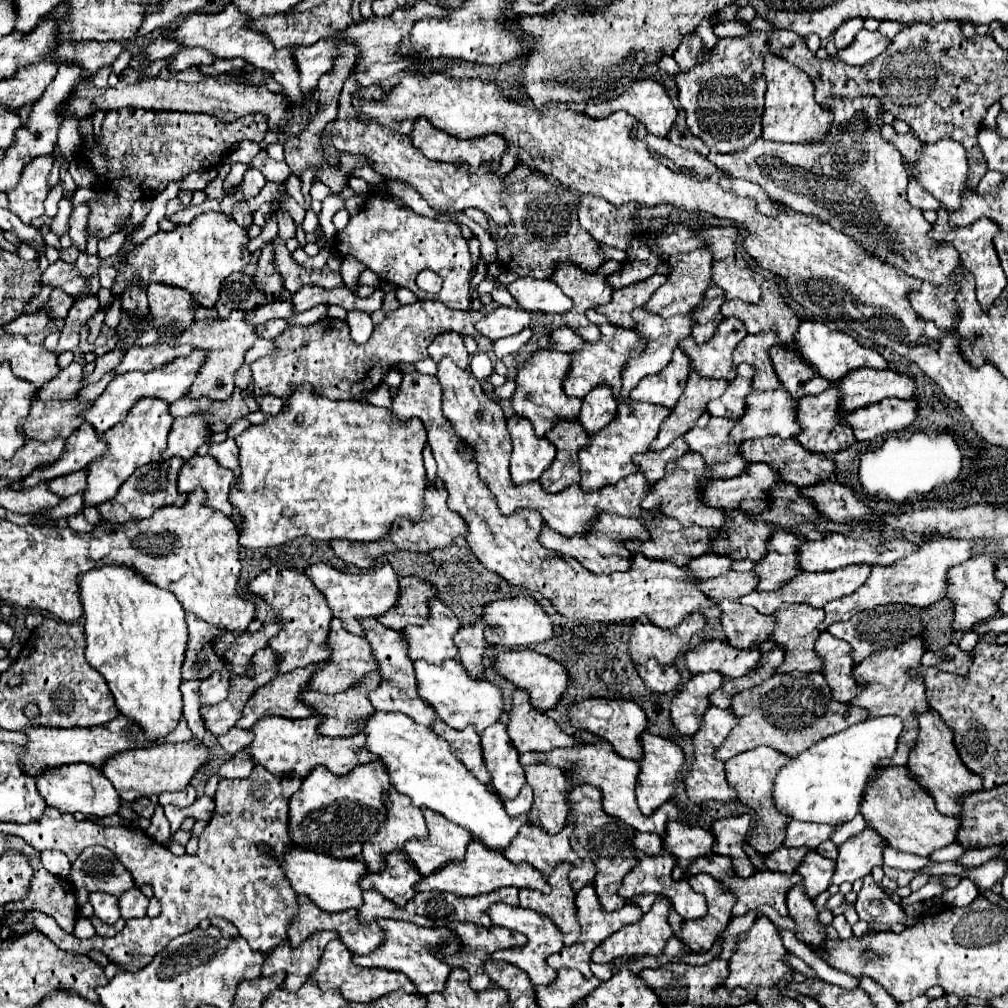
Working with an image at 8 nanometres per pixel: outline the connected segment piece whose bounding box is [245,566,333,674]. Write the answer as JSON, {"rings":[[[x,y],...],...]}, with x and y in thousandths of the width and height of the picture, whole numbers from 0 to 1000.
{"rings":[[[271,562],[251,573],[243,583],[247,589],[261,593],[271,605],[275,617],[279,617],[279,627],[267,635],[267,643],[275,649],[275,667],[289,667],[293,663],[301,663],[307,659],[316,659],[326,651],[322,647],[322,631],[326,629],[328,607],[322,599],[322,593],[307,579],[307,573],[301,565],[289,565],[283,562]]]}

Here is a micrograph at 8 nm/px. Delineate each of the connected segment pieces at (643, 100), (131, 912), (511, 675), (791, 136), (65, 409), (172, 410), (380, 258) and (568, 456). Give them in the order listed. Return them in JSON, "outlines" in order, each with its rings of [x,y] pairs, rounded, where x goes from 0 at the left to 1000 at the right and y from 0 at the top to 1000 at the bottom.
{"outlines":[[[[634,79],[622,91],[618,91],[616,95],[604,99],[604,101],[596,101],[596,103],[584,101],[578,107],[578,113],[584,115],[584,117],[590,117],[590,119],[596,119],[596,117],[606,115],[612,109],[620,109],[622,113],[626,113],[630,117],[630,123],[638,123],[644,133],[654,135],[654,137],[660,137],[664,133],[664,129],[666,129],[666,125],[668,125],[668,121],[672,117],[672,109],[668,107],[662,89],[656,83],[652,83],[650,79]]],[[[132,879],[130,883],[126,883],[124,887],[118,889],[118,901],[120,901],[120,909],[124,913],[146,909],[146,899],[148,899],[148,893],[140,887],[140,883],[136,879]]],[[[499,645],[491,651],[489,663],[493,665],[495,671],[509,677],[513,683],[521,685],[527,692],[527,698],[533,704],[551,702],[557,692],[557,687],[564,679],[564,671],[561,671],[561,663],[557,663],[557,659],[549,659],[549,655],[533,649],[531,645]]],[[[763,56],[759,60],[757,77],[761,81],[759,91],[759,111],[757,111],[757,139],[769,139],[769,141],[816,141],[820,131],[824,129],[826,113],[818,107],[814,107],[807,97],[807,83],[799,71],[789,67],[787,63],[779,63],[779,60],[771,60],[769,56]]],[[[74,397],[33,399],[27,415],[17,421],[17,427],[27,437],[64,437],[80,421],[80,407],[84,407],[86,403],[88,401],[80,401]]],[[[182,395],[182,397],[176,397],[168,403],[168,411],[172,415],[178,415],[178,413],[188,413],[188,411],[193,411],[197,407],[205,407],[211,399],[209,397],[188,397],[188,395]]],[[[366,194],[364,202],[356,208],[356,212],[348,214],[346,222],[332,234],[334,244],[342,248],[334,248],[336,256],[350,254],[362,266],[370,268],[380,280],[406,286],[408,290],[416,290],[412,276],[418,268],[430,268],[439,276],[439,286],[432,294],[432,298],[439,300],[449,308],[465,308],[465,272],[467,272],[467,254],[463,238],[457,234],[457,226],[453,222],[439,222],[428,216],[412,212],[408,206],[396,206],[388,194]]],[[[561,419],[549,423],[541,431],[553,444],[551,458],[535,474],[541,488],[557,488],[564,480],[572,480],[574,464],[572,464],[572,444],[582,440],[580,427],[576,423],[564,423]]]]}

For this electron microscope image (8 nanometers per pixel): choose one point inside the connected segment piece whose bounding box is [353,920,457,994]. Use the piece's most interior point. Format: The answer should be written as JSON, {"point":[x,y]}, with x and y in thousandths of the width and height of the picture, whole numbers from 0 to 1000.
{"point":[404,940]}

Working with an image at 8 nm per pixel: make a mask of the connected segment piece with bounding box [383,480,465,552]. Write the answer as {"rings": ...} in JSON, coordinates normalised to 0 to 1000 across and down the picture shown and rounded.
{"rings":[[[434,476],[430,482],[424,482],[420,498],[422,498],[422,504],[420,504],[420,512],[416,516],[392,516],[390,518],[386,530],[380,534],[380,538],[386,540],[386,546],[426,548],[432,544],[439,544],[439,542],[447,540],[451,532],[461,530],[461,518],[457,516],[457,512],[443,504],[443,486],[438,480],[438,476]]]}

